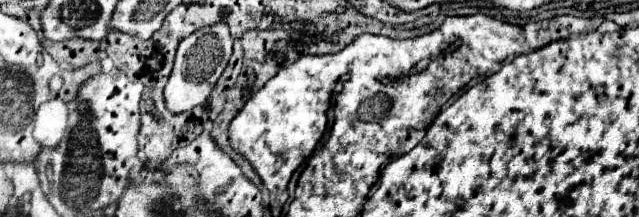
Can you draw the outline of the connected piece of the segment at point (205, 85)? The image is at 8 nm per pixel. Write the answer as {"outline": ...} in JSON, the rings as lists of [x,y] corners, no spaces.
{"outline":[[[214,23],[214,25],[200,27],[192,35],[188,35],[186,39],[180,41],[178,51],[176,51],[174,69],[172,69],[166,89],[164,89],[166,107],[172,113],[190,111],[192,107],[196,107],[208,99],[214,83],[218,81],[218,77],[222,75],[222,71],[228,65],[228,59],[232,55],[232,43],[234,43],[234,39],[232,39],[230,27],[226,23]]]}

